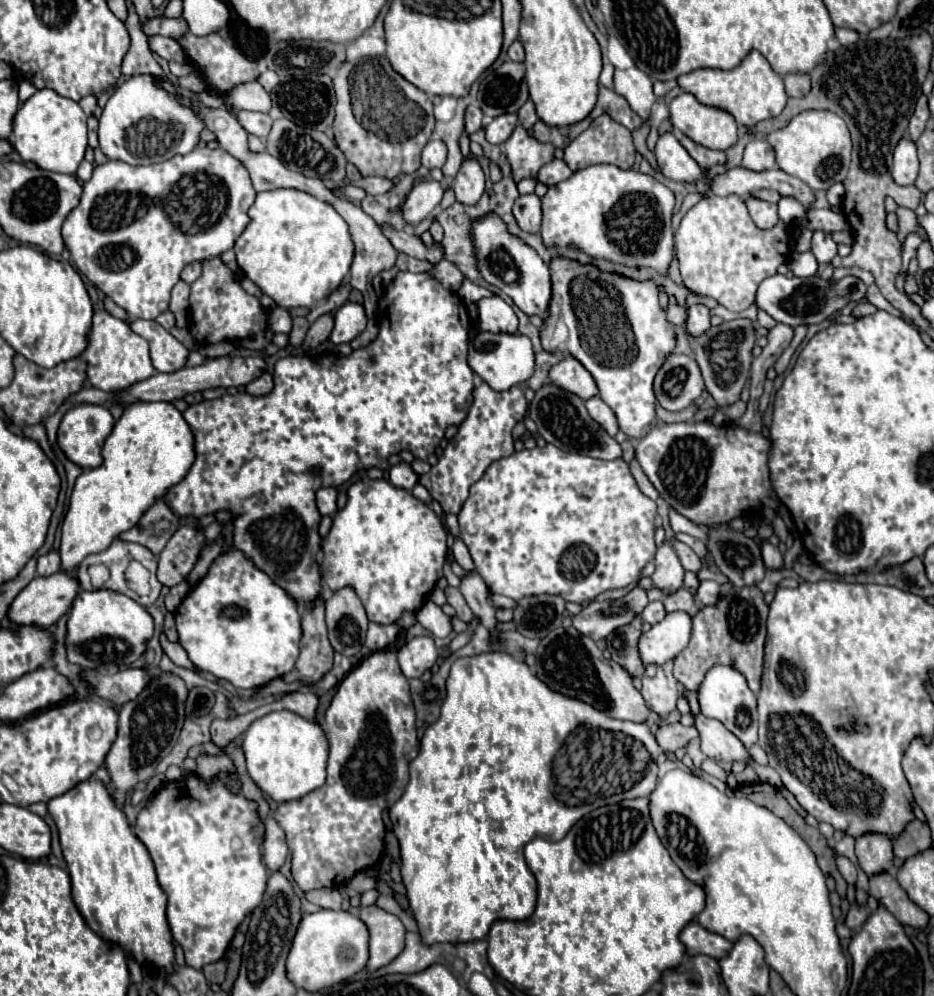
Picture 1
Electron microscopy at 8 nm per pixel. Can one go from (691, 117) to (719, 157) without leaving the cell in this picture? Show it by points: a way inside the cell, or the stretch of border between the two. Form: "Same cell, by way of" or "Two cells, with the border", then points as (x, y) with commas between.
Two cells, with the border (671, 128), (682, 131), (687, 137), (690, 137), (695, 143), (703, 145), (703, 147), (725, 152)

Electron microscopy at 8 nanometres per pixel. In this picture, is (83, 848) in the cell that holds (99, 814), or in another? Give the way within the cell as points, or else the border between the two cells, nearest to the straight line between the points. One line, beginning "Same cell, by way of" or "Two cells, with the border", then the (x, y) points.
Same cell, by way of (98, 833)

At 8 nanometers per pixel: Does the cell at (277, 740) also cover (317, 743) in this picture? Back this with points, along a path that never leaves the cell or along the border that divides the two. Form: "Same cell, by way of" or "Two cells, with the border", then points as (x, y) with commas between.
Same cell, by way of (287, 733)

